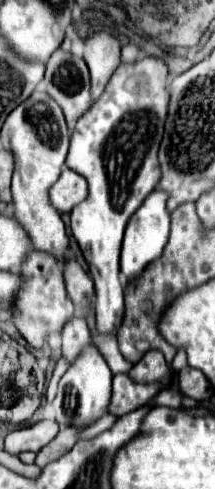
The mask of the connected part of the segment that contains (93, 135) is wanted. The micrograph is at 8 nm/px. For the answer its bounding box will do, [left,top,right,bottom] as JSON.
[65,58,167,336]

